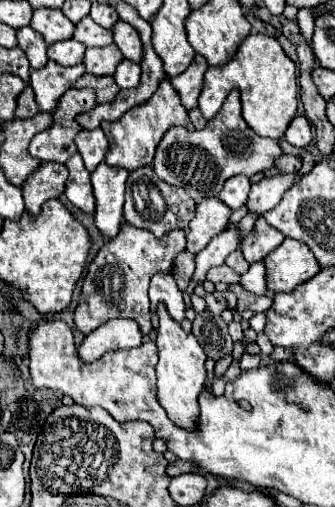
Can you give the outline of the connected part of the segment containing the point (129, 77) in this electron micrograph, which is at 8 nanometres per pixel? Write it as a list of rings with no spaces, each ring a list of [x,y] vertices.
[[[122,60],[116,68],[114,78],[120,88],[136,88],[136,84],[140,82],[140,66],[130,60]]]

